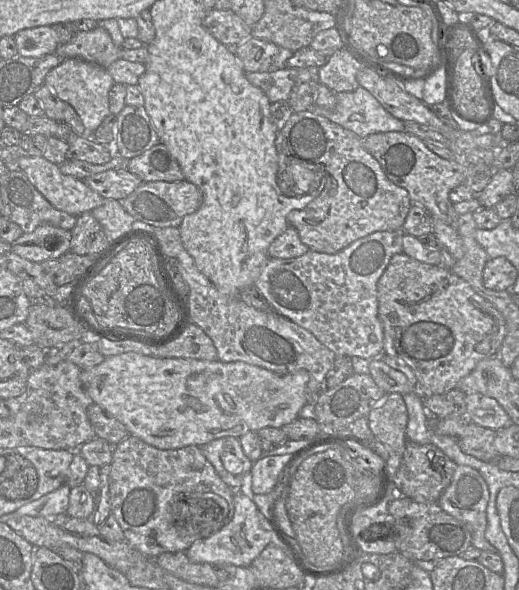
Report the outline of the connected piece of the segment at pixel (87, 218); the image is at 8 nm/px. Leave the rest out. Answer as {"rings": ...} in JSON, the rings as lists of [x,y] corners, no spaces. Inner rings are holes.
{"rings":[[[91,211],[77,216],[76,224],[71,230],[70,251],[78,255],[94,254],[102,250],[108,241],[101,224]]]}

